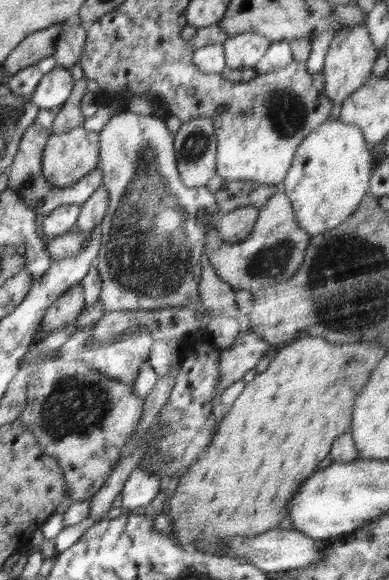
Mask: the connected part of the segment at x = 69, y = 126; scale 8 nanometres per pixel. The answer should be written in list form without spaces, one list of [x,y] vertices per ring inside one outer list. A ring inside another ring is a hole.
[[[85,77],[75,81],[70,97],[57,109],[54,122],[49,127],[51,133],[63,134],[83,125],[85,117],[80,110],[80,101],[87,93],[87,83]]]

